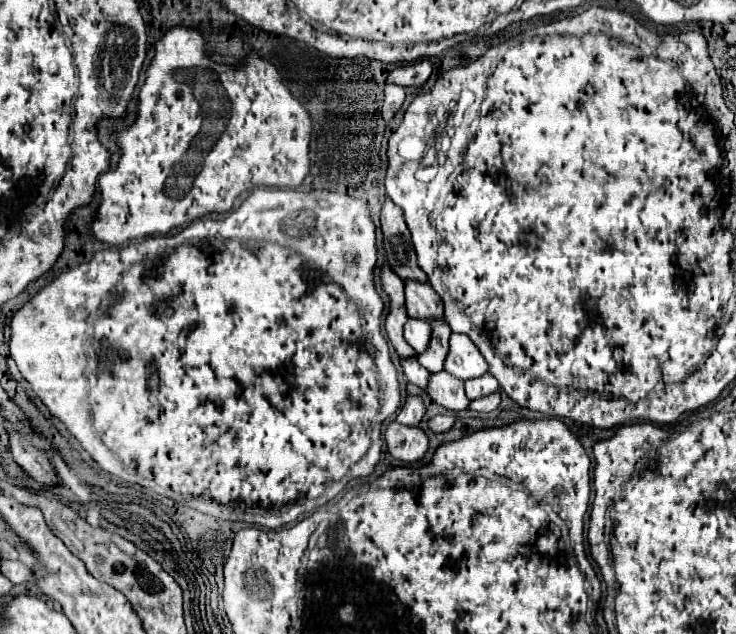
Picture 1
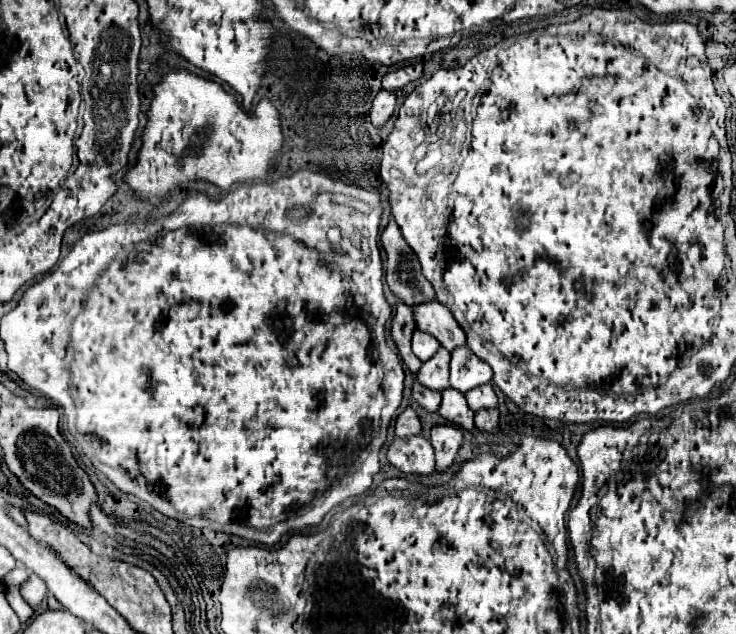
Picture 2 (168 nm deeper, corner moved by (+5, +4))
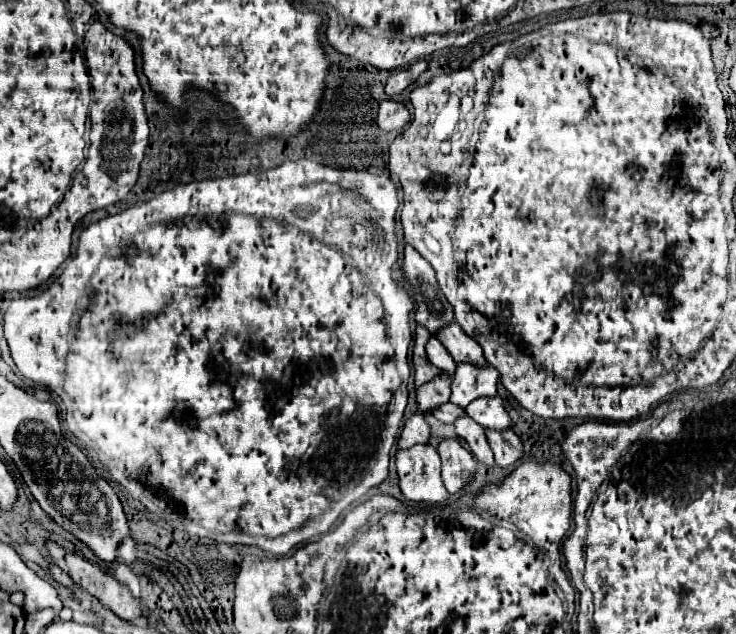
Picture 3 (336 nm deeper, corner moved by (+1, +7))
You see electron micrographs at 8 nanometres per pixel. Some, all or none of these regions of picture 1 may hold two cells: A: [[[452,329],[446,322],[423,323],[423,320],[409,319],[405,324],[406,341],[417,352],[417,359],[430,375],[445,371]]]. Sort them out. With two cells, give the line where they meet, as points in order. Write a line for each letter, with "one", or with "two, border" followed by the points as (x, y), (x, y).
A: two, border (431, 323), (429, 344), (417, 355)

